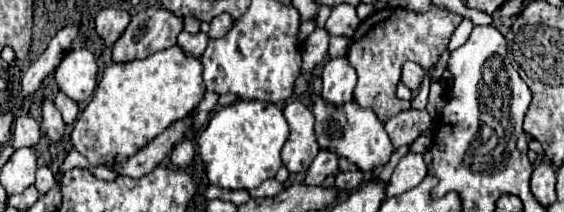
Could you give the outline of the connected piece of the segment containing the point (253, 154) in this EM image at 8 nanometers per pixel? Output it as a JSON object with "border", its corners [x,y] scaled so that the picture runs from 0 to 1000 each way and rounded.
{"border":[[[422,472],[387,528],[379,528],[376,566],[362,604],[362,623],[351,642],[351,726],[365,783],[365,830],[372,868],[397,887],[397,896],[447,896],[457,887],[468,849],[486,840],[493,792],[500,783],[496,708],[511,651],[511,575],[500,538],[500,519],[486,481],[465,481],[465,472]]]}

